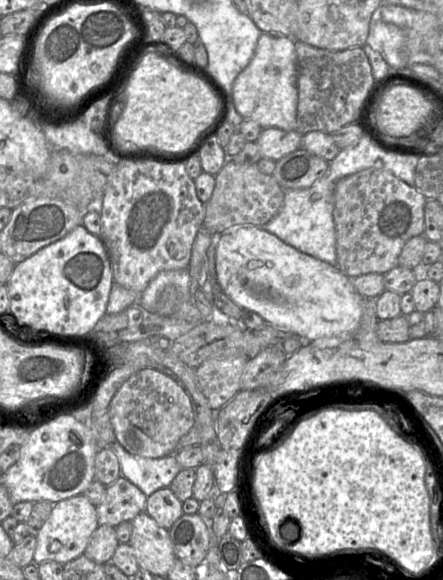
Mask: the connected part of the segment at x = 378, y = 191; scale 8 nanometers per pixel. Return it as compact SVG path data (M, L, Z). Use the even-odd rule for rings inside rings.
M377 160L373 167L357 172L353 175L346 176L338 181L335 188L335 207L334 222L336 228L336 252L337 267L349 278L355 278L369 273L379 273L384 275L393 268L397 267L398 258L404 244L412 237L422 236L424 233L424 210L426 198L414 186L410 186L406 182L395 177L389 170L385 169L380 160Z

